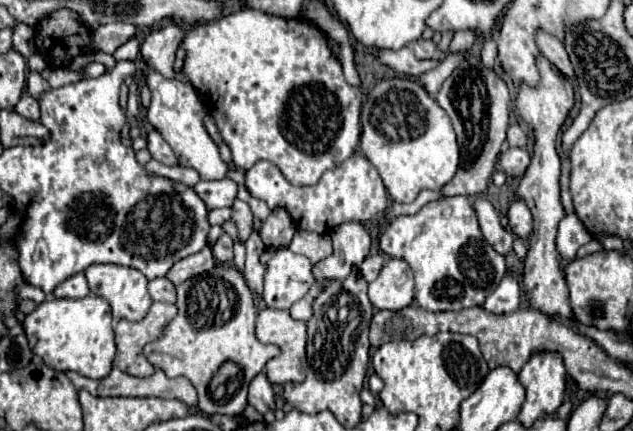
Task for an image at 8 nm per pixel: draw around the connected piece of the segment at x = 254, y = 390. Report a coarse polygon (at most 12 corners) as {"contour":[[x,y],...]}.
{"contour":[[265,372],[249,386],[249,404],[261,414],[275,408],[275,394]]}

